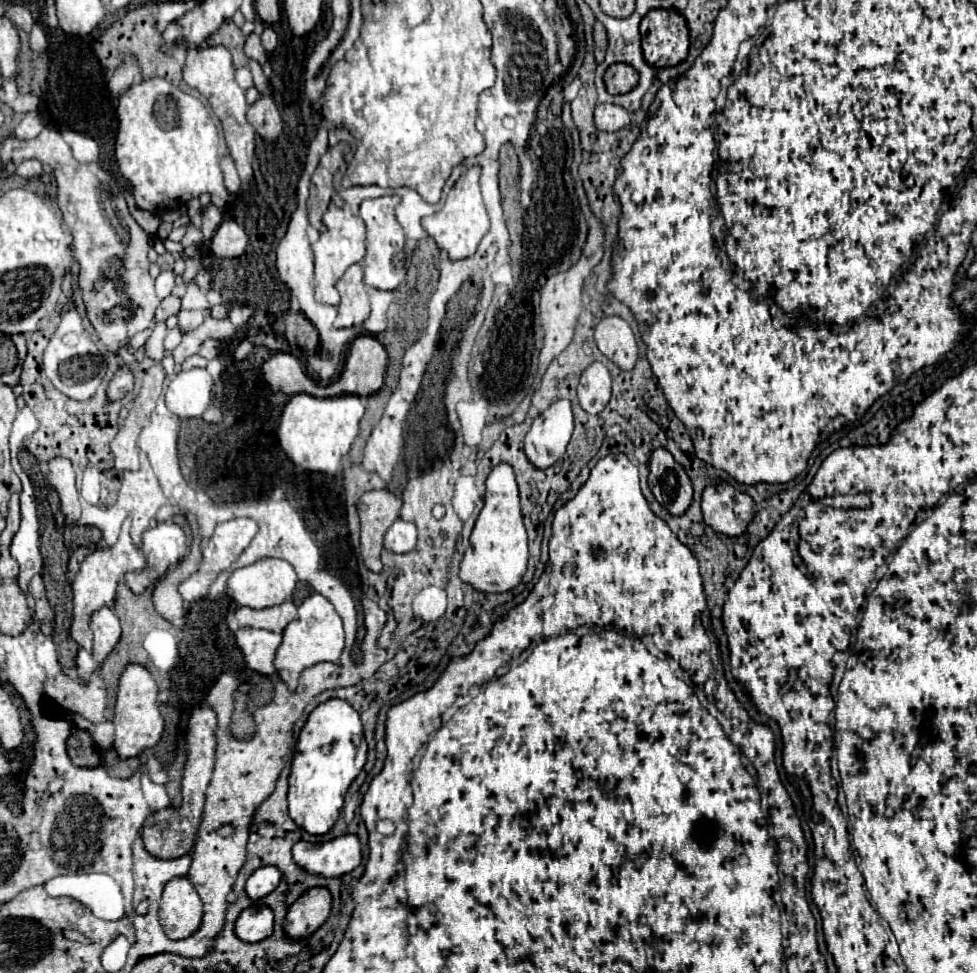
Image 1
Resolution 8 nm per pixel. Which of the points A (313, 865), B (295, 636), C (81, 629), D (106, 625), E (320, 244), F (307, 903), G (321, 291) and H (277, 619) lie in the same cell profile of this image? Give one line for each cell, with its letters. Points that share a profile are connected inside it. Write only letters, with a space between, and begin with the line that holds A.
A
B
C
D
E G
F
H

